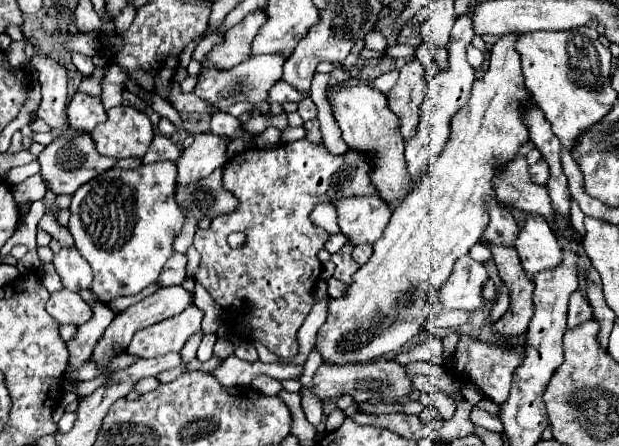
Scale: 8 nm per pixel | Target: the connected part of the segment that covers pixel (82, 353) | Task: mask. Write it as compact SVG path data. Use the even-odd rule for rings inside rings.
M83 291L83 299L87 299L89 307L93 309L93 319L89 319L83 327L77 329L77 335L73 339L67 341L67 349L69 349L69 361L73 367L79 367L83 363L89 361L89 355L97 343L97 339L105 333L105 329L109 327L109 323L113 321L115 313L109 313L105 309L105 303L97 303L93 293Z

